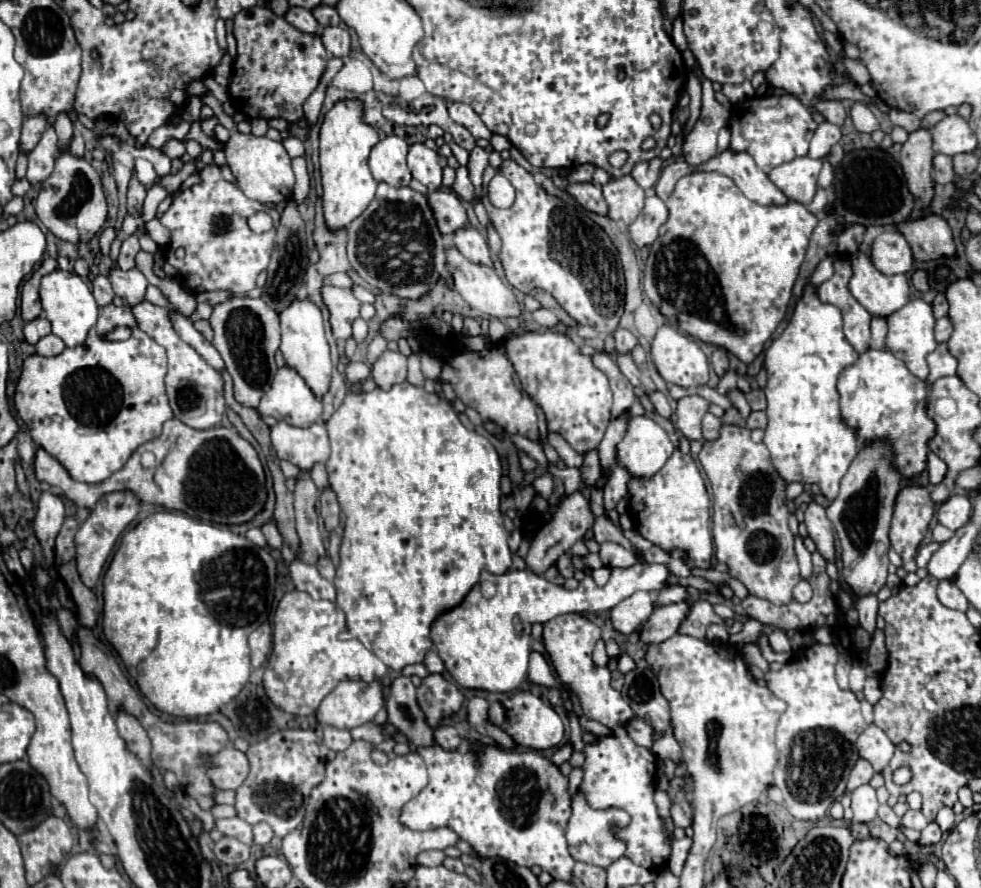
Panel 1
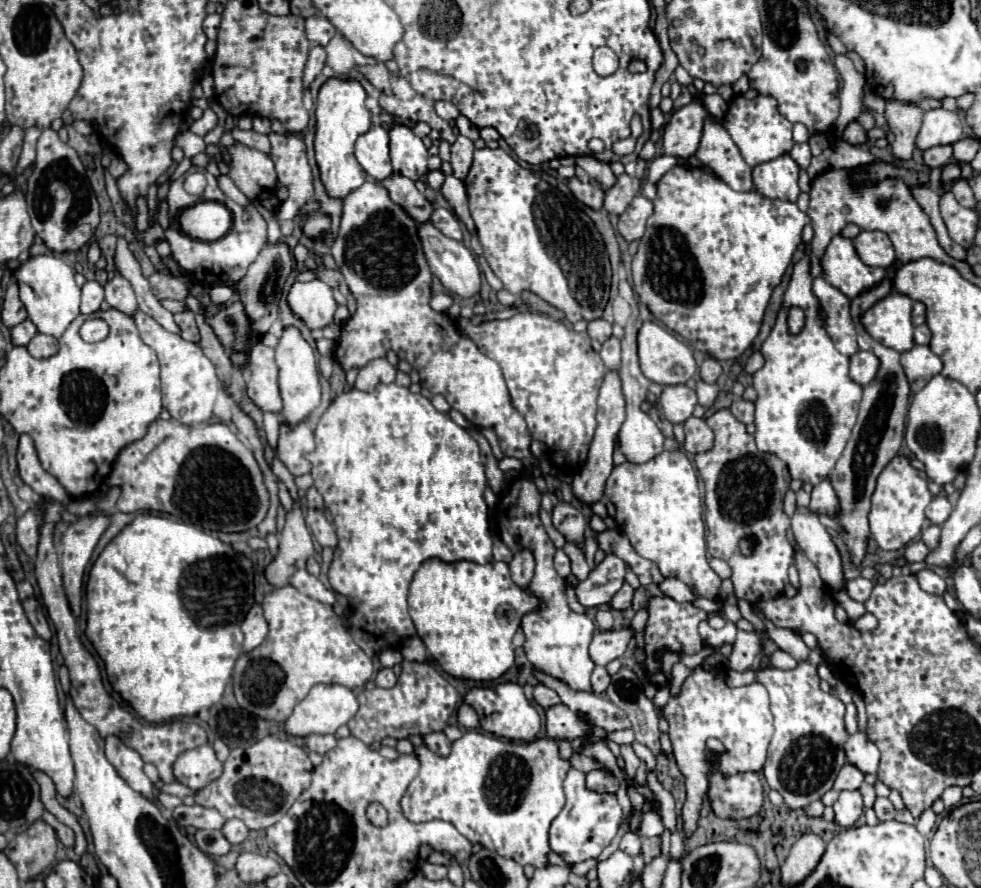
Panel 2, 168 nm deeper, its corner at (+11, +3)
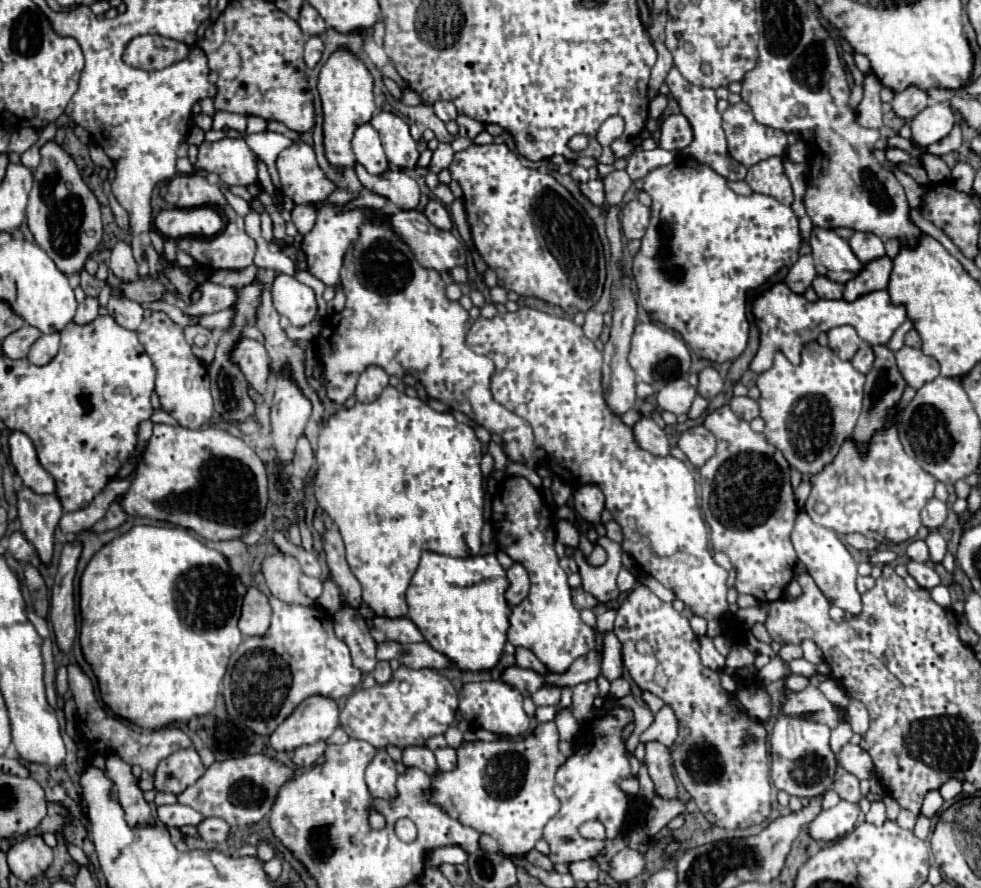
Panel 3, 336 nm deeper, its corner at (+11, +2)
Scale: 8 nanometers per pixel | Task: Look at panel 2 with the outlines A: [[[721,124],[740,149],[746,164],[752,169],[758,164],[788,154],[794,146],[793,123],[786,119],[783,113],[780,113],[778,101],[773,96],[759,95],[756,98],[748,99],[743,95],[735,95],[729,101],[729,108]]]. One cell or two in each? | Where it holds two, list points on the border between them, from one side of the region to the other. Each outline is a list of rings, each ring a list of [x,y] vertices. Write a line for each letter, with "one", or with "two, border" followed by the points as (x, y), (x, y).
A: one

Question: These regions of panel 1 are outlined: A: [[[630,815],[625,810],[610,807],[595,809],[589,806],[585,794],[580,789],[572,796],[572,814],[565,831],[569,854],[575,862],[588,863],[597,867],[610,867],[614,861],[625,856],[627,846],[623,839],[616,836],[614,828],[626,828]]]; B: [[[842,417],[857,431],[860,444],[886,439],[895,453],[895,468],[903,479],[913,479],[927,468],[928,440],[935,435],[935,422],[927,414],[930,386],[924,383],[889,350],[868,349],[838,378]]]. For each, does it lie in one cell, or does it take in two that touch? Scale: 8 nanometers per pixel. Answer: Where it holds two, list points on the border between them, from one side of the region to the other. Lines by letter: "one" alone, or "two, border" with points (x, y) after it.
A: one
B: one

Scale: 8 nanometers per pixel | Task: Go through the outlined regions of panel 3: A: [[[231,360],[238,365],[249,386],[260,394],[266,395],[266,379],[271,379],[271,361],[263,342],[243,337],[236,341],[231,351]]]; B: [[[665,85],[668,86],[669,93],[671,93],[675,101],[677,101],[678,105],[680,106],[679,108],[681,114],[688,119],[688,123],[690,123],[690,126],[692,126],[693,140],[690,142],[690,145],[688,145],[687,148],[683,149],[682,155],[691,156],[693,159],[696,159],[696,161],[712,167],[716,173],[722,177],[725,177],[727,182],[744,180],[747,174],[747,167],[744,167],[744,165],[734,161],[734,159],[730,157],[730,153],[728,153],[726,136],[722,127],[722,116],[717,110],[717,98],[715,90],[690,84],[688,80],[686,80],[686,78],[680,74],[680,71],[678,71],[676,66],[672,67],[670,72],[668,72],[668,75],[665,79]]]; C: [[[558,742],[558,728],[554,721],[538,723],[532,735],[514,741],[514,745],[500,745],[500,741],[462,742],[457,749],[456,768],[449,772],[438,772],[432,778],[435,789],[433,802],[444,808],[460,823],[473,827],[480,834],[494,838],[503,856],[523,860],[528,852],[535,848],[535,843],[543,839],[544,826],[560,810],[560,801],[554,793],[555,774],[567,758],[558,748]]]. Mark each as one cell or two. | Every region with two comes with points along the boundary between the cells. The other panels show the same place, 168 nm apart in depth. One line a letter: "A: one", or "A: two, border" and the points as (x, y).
A: one
B: one
C: one

